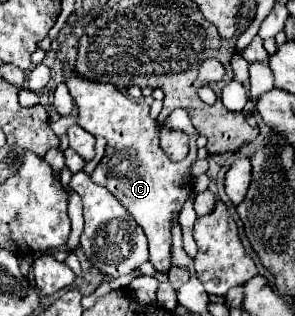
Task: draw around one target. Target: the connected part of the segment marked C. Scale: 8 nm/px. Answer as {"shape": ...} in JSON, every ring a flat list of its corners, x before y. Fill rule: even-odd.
{"shape":[[64,64,64,82,78,106,78,124,94,136,102,136,108,140,106,154,92,172,92,180,100,186,106,186,120,204,138,220,144,228,150,248,150,262,158,272,168,270,170,264,170,218,178,212,184,200,190,194,190,176,186,174,190,164,196,160,196,138,188,113,185,110,174,110,164,121,163,125,170,128,180,128,190,138,190,152,182,162,170,160,160,148,160,130,162,126,148,116,150,106,136,104,128,96,124,96,114,84,100,84,82,78,76,70,70,70],[94,92,94,96,92,96]]}

